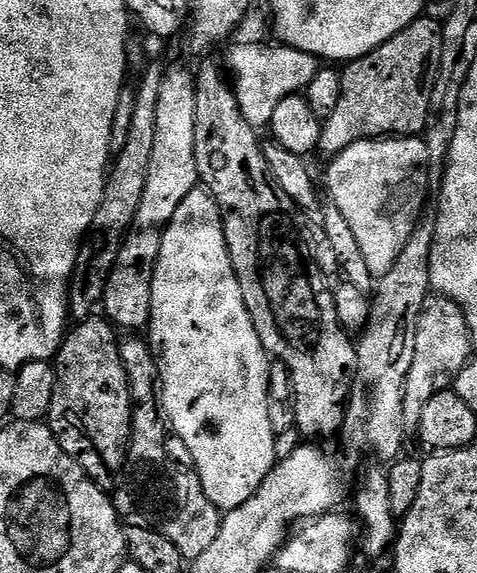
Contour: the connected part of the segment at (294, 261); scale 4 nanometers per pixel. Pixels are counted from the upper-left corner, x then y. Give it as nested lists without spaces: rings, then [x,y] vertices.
[[[211,60],[205,61],[197,68],[195,78],[197,90],[195,157],[199,182],[215,197],[219,211],[223,213],[223,233],[229,258],[233,262],[233,270],[241,286],[245,306],[253,318],[257,338],[261,338],[261,346],[271,360],[279,360],[289,369],[291,388],[295,391],[293,394],[295,427],[303,438],[331,436],[334,432],[336,435],[342,429],[346,418],[352,384],[355,381],[356,345],[349,333],[337,322],[334,291],[328,287],[301,247],[297,228],[293,223],[297,216],[295,203],[271,177],[271,171],[265,162],[263,144],[261,139],[259,140],[260,133],[251,128],[241,114],[239,97],[233,91],[232,81],[224,65],[219,64],[214,64]]]

